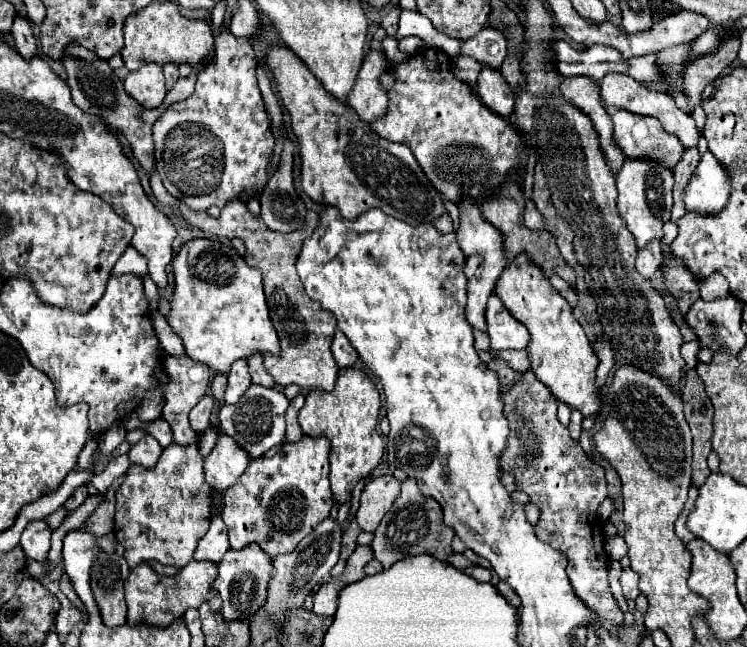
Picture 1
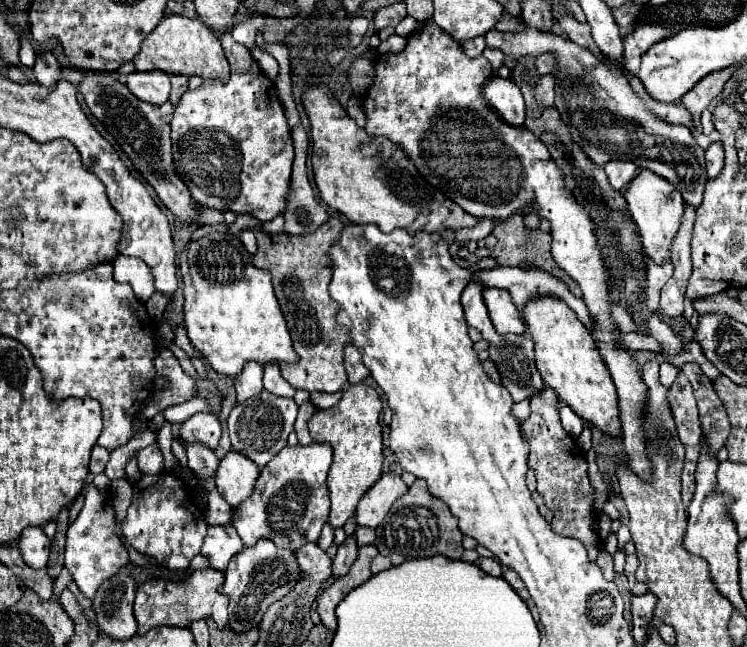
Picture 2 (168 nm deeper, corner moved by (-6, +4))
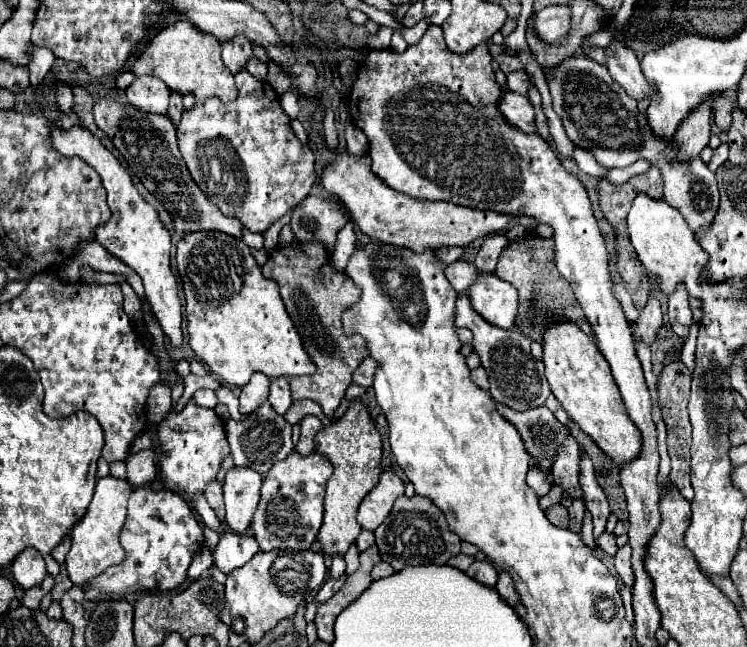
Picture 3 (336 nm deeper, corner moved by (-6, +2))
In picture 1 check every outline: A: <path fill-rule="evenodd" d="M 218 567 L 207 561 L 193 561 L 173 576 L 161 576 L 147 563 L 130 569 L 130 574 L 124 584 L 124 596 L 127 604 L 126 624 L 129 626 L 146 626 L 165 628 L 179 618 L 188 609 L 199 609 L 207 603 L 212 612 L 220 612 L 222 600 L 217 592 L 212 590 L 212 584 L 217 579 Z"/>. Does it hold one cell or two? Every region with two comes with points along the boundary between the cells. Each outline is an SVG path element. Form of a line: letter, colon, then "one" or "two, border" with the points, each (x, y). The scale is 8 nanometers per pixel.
A: one

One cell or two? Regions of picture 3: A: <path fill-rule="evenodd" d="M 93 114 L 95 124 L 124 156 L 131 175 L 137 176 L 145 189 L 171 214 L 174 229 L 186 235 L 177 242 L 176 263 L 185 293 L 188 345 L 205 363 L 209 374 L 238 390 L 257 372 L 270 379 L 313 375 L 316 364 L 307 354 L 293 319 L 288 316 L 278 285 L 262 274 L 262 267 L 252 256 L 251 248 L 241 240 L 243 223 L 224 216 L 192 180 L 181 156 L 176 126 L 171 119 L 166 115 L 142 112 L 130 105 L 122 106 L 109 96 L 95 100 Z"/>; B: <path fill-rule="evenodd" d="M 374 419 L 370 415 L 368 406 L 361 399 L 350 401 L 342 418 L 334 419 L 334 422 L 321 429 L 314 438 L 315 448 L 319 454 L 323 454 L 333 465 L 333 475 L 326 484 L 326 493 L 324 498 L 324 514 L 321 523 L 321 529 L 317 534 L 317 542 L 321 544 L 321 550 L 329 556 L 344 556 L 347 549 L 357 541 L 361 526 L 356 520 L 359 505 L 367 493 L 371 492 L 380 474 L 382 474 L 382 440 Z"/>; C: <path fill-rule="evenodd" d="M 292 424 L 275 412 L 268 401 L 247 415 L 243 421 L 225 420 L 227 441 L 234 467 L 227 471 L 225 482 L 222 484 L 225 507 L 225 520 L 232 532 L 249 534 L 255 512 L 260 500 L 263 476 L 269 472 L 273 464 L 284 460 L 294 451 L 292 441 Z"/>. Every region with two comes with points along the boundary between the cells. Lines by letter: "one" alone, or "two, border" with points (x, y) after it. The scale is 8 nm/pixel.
A: two, border (185, 234), (198, 230), (218, 230), (240, 239)
B: one
C: two, border (234, 467), (250, 467), (262, 476)

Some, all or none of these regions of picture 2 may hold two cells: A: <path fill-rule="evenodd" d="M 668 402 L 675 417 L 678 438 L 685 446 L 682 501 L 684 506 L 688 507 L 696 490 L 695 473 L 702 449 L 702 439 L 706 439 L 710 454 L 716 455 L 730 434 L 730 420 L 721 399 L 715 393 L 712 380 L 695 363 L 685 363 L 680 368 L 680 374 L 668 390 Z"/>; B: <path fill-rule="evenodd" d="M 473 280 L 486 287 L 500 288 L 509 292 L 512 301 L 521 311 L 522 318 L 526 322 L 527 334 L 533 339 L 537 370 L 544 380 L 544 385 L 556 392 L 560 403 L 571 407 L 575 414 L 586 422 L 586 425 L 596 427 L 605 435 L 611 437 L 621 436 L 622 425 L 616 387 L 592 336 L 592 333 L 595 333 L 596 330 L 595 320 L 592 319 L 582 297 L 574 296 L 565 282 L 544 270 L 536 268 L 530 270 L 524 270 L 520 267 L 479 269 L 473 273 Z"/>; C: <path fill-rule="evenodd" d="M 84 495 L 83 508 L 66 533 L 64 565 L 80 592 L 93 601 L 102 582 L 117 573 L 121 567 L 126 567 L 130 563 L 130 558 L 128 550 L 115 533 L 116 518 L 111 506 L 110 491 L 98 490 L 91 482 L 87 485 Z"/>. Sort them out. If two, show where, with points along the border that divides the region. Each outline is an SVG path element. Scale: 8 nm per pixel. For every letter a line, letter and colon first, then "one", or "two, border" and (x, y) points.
A: two, border (680, 373), (687, 378), (692, 388), (703, 437)
B: two, border (521, 312), (522, 307), (535, 296), (560, 297), (574, 311), (578, 319), (592, 332)
C: one

